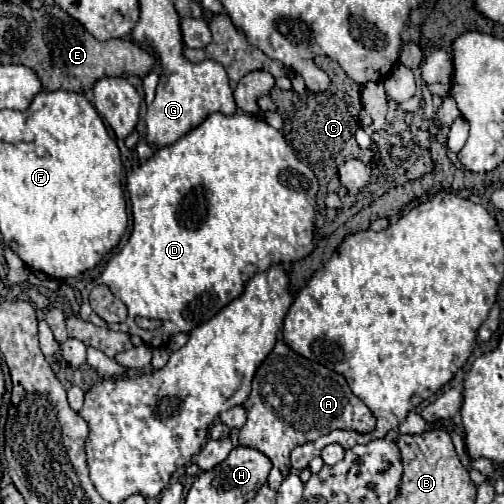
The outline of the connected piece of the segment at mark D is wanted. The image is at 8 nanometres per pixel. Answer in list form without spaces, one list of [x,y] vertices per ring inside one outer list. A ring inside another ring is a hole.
[[[210,114],[176,144],[156,150],[152,158],[128,176],[126,188],[130,192],[134,218],[132,236],[118,254],[112,254],[104,272],[82,292],[80,318],[126,334],[138,334],[152,348],[166,346],[174,334],[190,332],[208,322],[242,294],[254,274],[266,272],[272,264],[302,260],[314,248],[318,180],[314,172],[296,158],[284,136],[252,114]],[[99,284],[108,284],[112,294],[126,304],[128,318],[122,324],[106,324],[90,308],[88,295]],[[136,316],[160,318],[160,336],[150,330],[140,330],[134,322]]]

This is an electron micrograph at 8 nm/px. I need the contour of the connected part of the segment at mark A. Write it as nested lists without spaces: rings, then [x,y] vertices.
[[[278,338],[274,350],[256,370],[252,394],[244,402],[244,408],[248,422],[240,428],[240,444],[258,448],[284,476],[290,472],[290,452],[298,444],[316,440],[336,428],[372,432],[376,424],[368,406],[354,396],[352,390],[348,392],[348,382],[344,376],[334,372],[332,384],[332,370],[300,356],[282,338]]]

